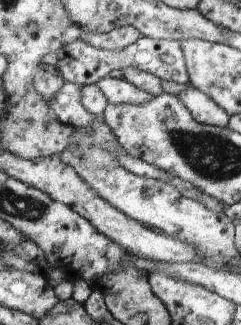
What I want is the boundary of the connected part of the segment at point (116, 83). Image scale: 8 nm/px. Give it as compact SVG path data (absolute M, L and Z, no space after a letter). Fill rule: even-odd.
M109 75L98 81L97 85L105 93L109 105L119 104L144 104L150 102L154 95L146 89L137 87L127 78L114 78Z

